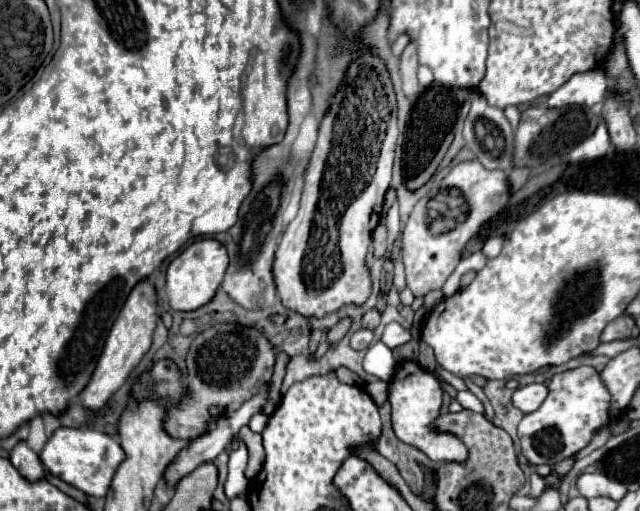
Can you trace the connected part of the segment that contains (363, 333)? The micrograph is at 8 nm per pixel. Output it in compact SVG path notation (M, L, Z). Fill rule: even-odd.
M360 329L360 331L356 331L356 333L350 337L350 345L352 345L354 349L368 349L368 345L372 343L372 339L374 339L374 331L370 331L370 329Z

